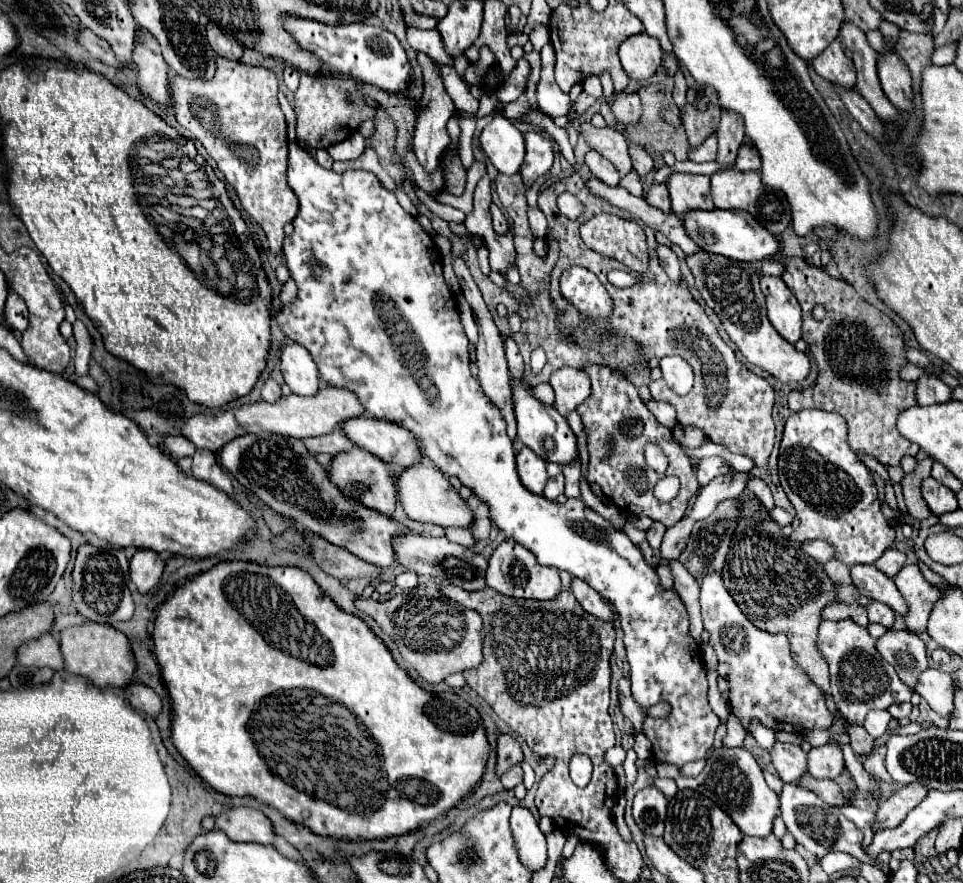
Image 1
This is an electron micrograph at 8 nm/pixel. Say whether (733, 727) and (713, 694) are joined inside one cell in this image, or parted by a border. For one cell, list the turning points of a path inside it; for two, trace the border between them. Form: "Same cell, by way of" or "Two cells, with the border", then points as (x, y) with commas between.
Two cells, with the border (726, 724), (728, 717), (731, 714)

